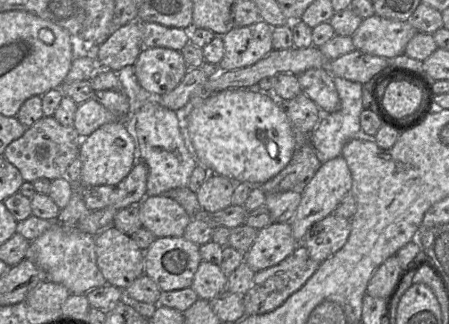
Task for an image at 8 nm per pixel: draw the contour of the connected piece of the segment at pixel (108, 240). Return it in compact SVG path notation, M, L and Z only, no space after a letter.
M109 226L94 237L97 265L107 284L125 290L144 274L144 251L131 236Z

